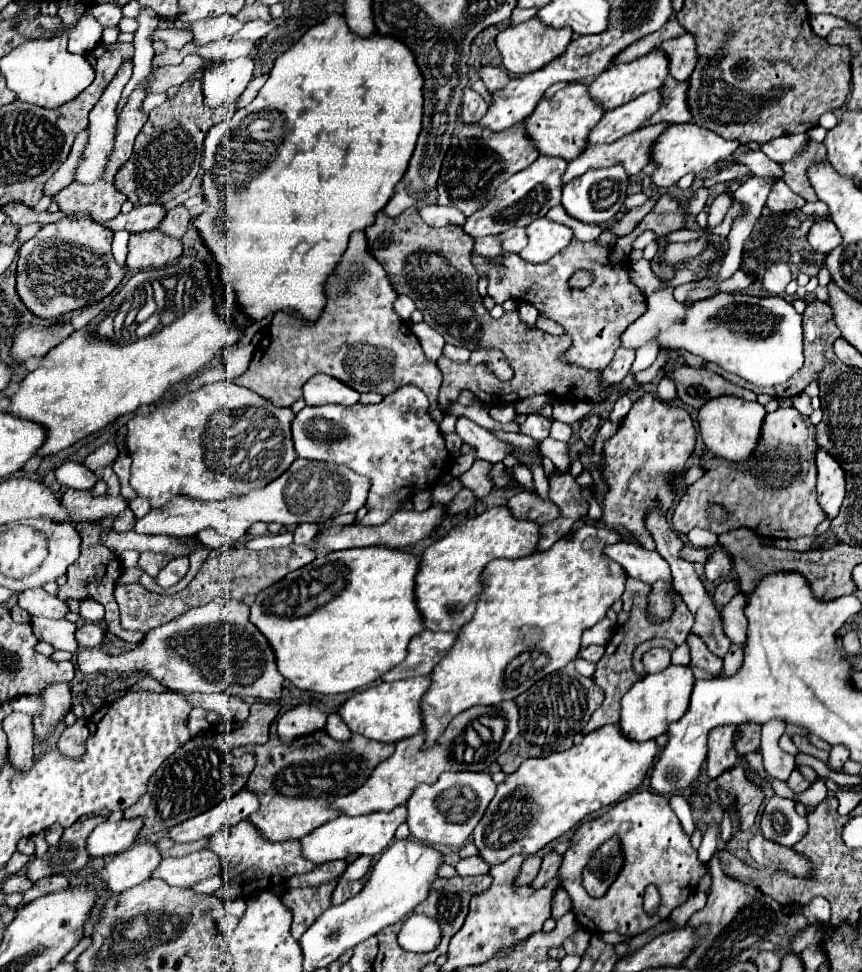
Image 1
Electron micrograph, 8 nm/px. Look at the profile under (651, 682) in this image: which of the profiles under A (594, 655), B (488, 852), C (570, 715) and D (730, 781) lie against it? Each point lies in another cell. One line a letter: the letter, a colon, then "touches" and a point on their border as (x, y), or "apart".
A: apart
B: touches (632, 738)
C: apart
D: apart

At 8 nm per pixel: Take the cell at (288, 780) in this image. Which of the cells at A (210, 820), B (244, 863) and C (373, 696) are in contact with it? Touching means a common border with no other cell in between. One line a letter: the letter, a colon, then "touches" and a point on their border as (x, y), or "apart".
A: touches (257, 797)
B: touches (268, 839)
C: touches (372, 739)

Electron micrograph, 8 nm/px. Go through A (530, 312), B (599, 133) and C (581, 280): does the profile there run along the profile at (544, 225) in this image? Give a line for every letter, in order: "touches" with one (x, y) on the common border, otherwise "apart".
A: apart
B: apart
C: apart

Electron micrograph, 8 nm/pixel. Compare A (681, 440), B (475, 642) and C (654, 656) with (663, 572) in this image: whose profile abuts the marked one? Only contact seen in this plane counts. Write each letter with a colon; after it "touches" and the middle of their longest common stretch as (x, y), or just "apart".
A: touches (643, 546)
B: touches (615, 560)
C: apart

